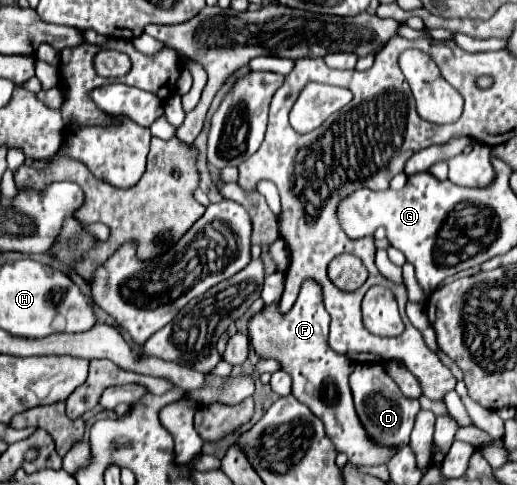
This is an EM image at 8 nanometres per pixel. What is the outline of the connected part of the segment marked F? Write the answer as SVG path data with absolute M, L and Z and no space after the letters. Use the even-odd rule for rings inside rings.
M305 280L303 286L301 286L301 292L299 292L299 298L295 302L295 306L287 312L287 314L281 314L277 304L257 312L251 322L249 322L249 338L255 346L255 352L261 356L261 358L275 358L283 364L283 370L291 374L293 378L293 396L305 404L323 424L325 424L325 432L327 436L331 438L331 442L335 444L335 448L339 452L345 452L349 462L355 464L355 466L377 466L377 464L385 464L389 462L397 450L393 448L383 448L375 442L371 442L355 414L355 408L353 408L353 398L351 398L351 388L349 388L349 374L353 372L353 362L347 360L347 356L341 356L337 352L333 352L327 344L327 334L329 334L329 314L323 306L323 296L321 296L321 288L317 282L313 280Z

